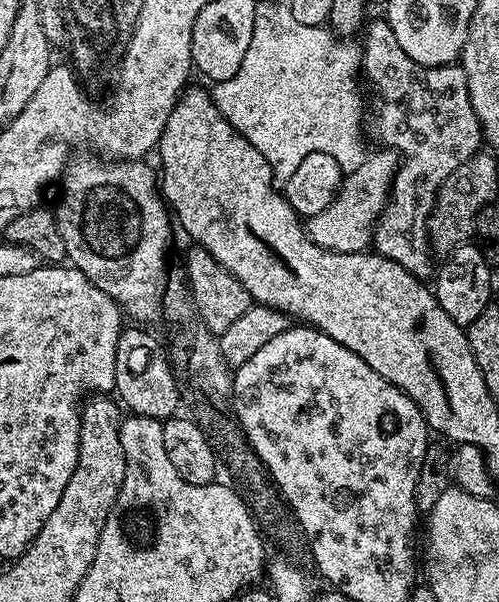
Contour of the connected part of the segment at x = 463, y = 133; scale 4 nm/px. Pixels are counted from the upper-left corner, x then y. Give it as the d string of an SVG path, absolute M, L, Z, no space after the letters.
M386 20L366 23L361 34L361 49L363 52L362 73L365 78L367 74L376 96L379 97L379 115L375 118L375 130L379 133L379 138L383 141L380 143L384 147L401 155L399 171L395 173L393 183L393 197L388 201L375 225L373 250L374 253L401 264L401 268L405 268L413 276L427 280L433 274L433 266L431 270L433 251L427 225L435 207L435 194L456 168L461 168L465 160L480 153L483 129L477 120L477 112L473 112L473 104L469 104L469 88L462 65L422 66L417 64L407 55L405 48L397 44L397 36L393 36L393 28Z

